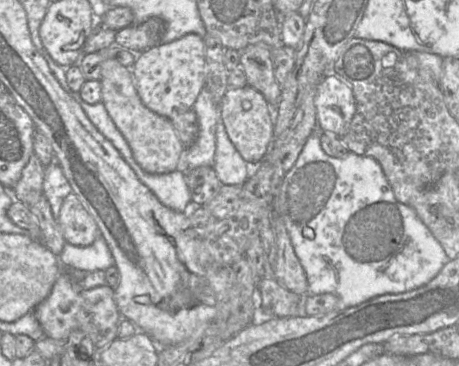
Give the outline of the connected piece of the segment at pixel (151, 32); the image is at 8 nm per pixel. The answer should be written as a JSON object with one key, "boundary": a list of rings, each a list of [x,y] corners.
{"boundary":[[[157,16],[141,24],[131,24],[116,32],[115,44],[139,54],[159,43],[165,33],[166,23]]]}

